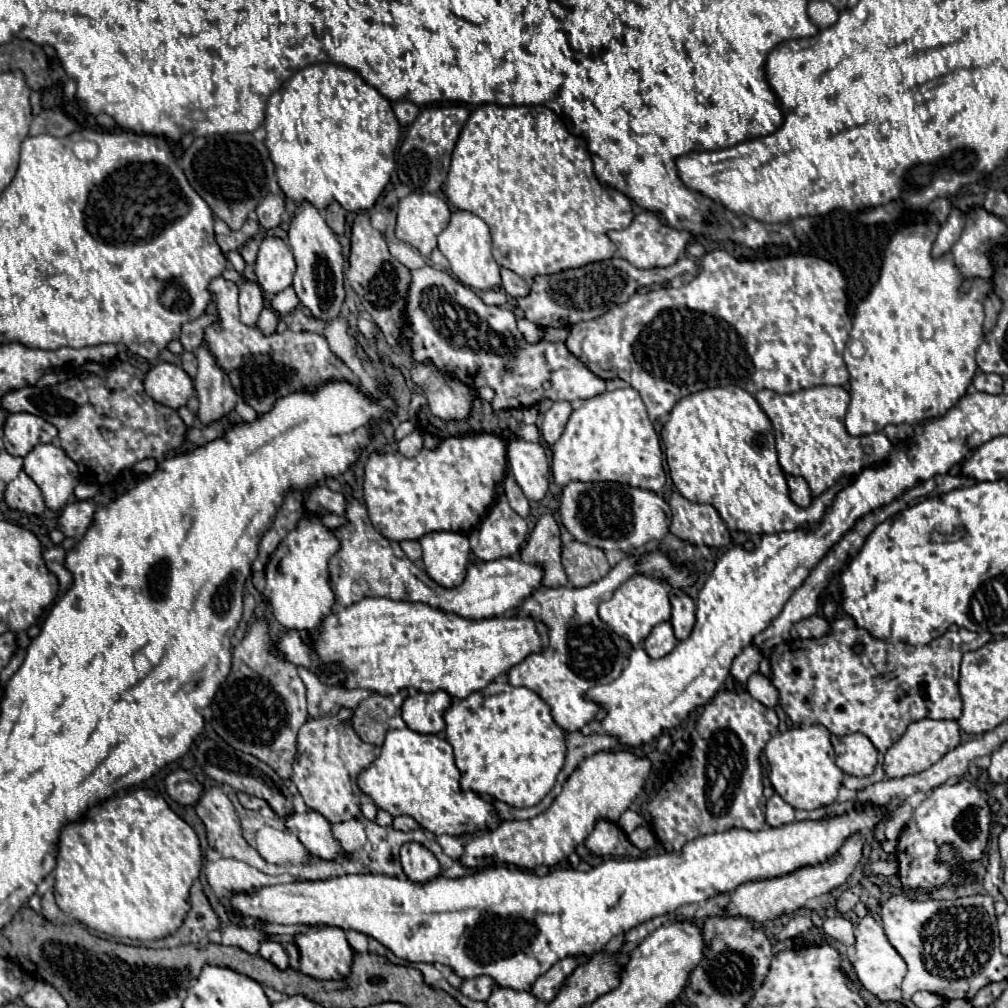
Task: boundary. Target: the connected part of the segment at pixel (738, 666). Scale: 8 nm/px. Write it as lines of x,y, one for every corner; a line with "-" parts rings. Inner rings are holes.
749,644
733,662
731,666
731,674
733,678
737,680
737,686
739,684
745,684
747,678
759,670
759,660
761,660
761,650
759,648
753,648
753,644

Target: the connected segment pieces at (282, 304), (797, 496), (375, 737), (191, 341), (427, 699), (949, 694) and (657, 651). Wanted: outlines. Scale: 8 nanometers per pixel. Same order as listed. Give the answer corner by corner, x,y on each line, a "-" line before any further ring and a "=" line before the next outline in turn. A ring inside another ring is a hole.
293,286
285,288
283,292
279,292
279,294
273,298
271,306
273,306
273,310
275,310
277,314
281,314
281,316
291,314
291,312
299,306
299,300
297,300
297,294
293,292
=
787,476
787,484
791,490
791,500
801,506
807,508
813,500
811,492
809,492
809,484
805,484
805,480
801,480
801,476
=
369,696
369,698
361,700
359,706
355,708
353,728
361,740
381,746
385,732
389,730
387,720
389,720
389,716
385,714
385,708
377,702
377,696
=
205,314
205,316
201,316
201,318
193,320
193,322
187,322
187,324
183,326
181,338
179,338
179,342
183,344
183,350
195,352
195,350
201,346
201,342
203,342
203,332
205,332
205,328
207,328
209,324
213,324
213,322
215,322
215,316
213,316
213,314
=
443,690
425,694
415,692
401,706
401,716
405,724
421,734
439,734
445,730
443,714
451,706
451,696
=
841,616
831,622
831,630
821,638
789,640
779,644
769,654
771,662
771,682
779,692
779,704
783,712
795,724
823,724
831,734
845,736
861,732
873,746
885,754
891,744
895,744
907,726
925,716
957,720
961,716
961,696
957,688
959,662
967,650
977,650
987,644
993,636
989,632
969,632
959,626
949,626
947,632
925,646
913,646
907,642
889,644
871,636
865,628
859,628
851,616
-
861,646
863,650
855,650
=
669,622
659,624
645,638
645,644
643,646
645,646
645,652
651,658
663,658
663,656
667,656
677,646
677,638
673,636
673,626

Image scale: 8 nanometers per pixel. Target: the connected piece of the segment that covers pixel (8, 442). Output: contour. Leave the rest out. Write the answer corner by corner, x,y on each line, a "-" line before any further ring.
27,412
9,414
3,424
3,442
11,456
27,456
31,448
41,442
51,442
55,436
57,428
53,424

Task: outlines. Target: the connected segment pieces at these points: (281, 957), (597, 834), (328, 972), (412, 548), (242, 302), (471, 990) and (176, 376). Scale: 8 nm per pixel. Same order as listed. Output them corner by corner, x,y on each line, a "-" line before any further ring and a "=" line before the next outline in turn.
263,940
261,942
261,950
259,954
269,960
271,964
275,964
279,970
287,970
289,968
289,956
285,952
285,948
277,942
271,942
271,940
=
597,820
593,832
585,840
585,848
595,856
613,856
613,858
641,858
645,852
629,844
627,834
609,820
=
323,926
321,930
297,934
295,944
301,954
301,972
317,980
345,980
351,972
353,950
341,928
=
403,540
401,550
409,556
409,560
413,560
413,562
421,560
421,546
417,540
=
243,280
239,286
239,310
241,310
241,322
243,324
257,324
259,312
263,310
263,296
261,286
251,280
=
477,976
477,978
469,978
469,980
463,980
459,990
471,998
471,1000
479,1000
479,1002
485,1002
491,992
493,992
493,986
495,986
495,980
491,976
=
159,362
155,364
143,380
145,392
159,404
179,408
185,406
193,394
193,382
187,372
175,364

